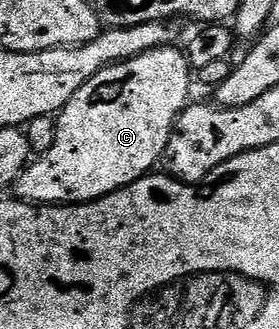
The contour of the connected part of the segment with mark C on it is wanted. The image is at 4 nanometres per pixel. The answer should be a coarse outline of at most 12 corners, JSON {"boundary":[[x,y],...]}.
{"boundary":[[173,44],[101,69],[17,200],[85,205],[147,176],[191,100]]}

